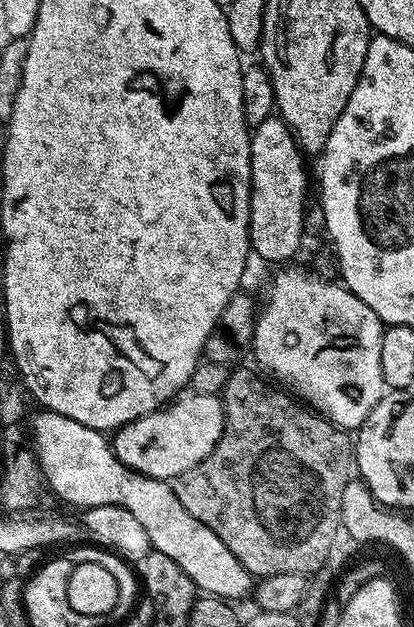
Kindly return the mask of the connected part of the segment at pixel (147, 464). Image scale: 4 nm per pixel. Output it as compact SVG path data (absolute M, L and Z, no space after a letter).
M185 393L168 405L114 432L111 444L126 468L147 478L172 481L201 463L225 430L225 406L219 395Z

